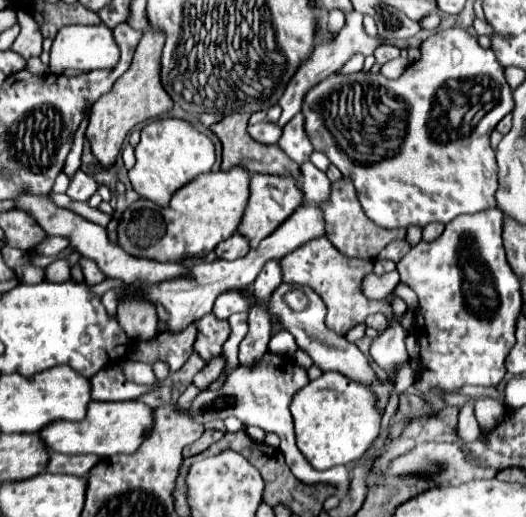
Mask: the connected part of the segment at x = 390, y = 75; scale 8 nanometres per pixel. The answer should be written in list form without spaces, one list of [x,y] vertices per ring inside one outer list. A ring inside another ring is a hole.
[[[397,57],[393,61],[387,61],[383,67],[381,67],[381,75],[387,77],[387,79],[397,79],[405,69],[407,69],[409,61],[405,57]]]

